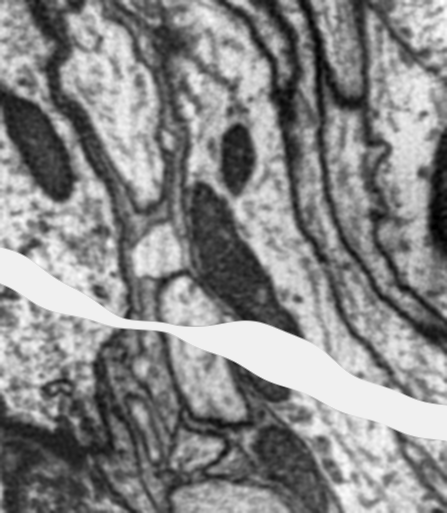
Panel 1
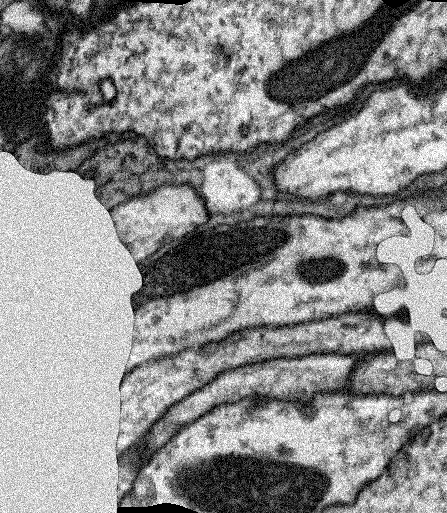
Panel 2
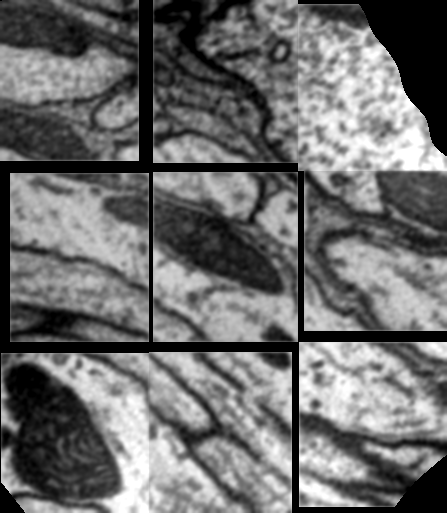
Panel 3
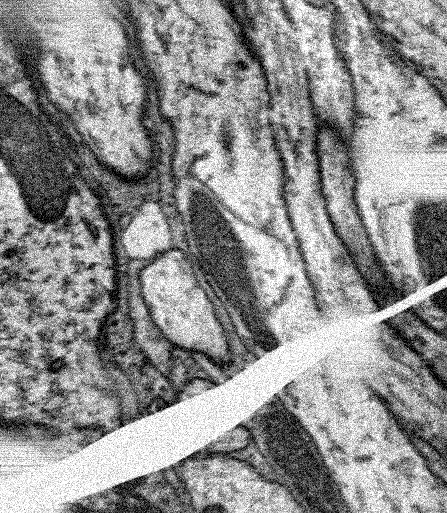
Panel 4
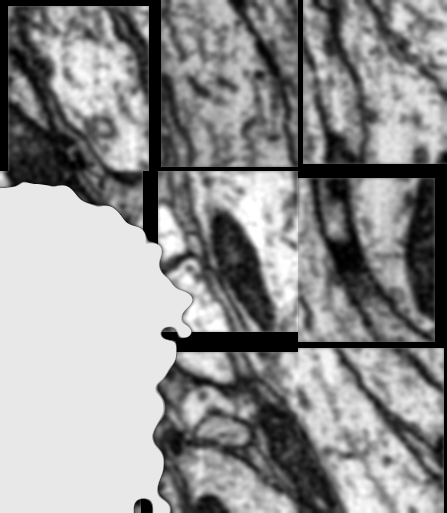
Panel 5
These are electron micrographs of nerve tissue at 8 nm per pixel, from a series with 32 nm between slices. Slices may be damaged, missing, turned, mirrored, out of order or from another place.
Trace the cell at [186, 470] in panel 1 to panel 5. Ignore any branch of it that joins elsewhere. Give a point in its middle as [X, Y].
[221, 431]

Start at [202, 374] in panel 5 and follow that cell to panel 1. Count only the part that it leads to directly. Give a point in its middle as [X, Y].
[202, 372]

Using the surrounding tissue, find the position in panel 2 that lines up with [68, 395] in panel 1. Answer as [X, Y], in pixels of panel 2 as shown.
[100, 101]

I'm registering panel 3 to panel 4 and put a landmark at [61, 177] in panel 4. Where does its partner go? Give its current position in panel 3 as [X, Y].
[398, 201]

